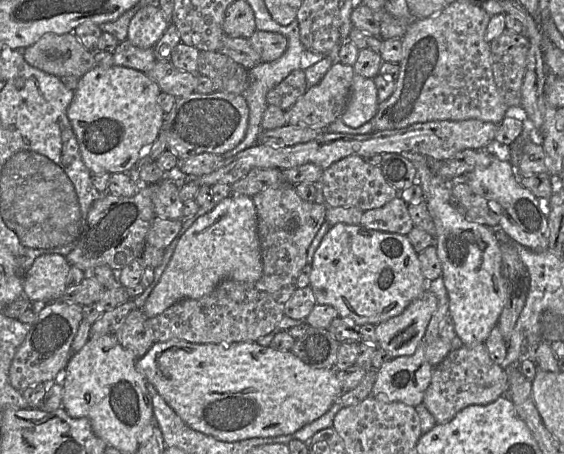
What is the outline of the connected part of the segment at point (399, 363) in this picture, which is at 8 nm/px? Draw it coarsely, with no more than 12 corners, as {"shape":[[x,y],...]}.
{"shape":[[439,299],[414,354],[394,357],[377,371],[371,394],[417,407],[434,368],[426,346],[448,314]]}

